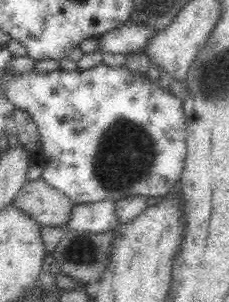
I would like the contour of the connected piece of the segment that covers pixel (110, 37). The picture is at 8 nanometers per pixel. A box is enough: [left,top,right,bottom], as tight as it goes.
[97,25,155,55]

